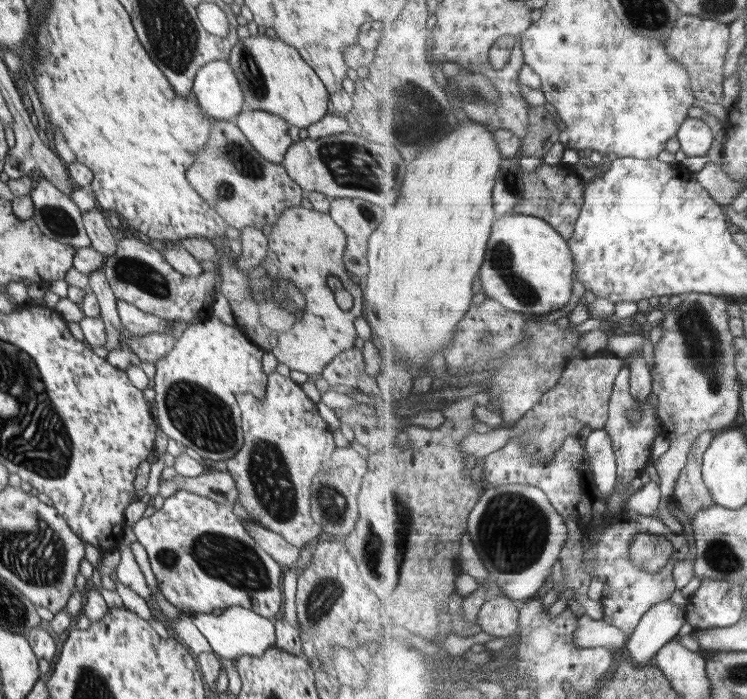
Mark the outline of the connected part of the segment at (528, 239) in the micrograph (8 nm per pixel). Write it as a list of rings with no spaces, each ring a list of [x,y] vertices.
[[[530,213],[506,214],[497,220],[481,282],[489,297],[517,312],[540,312],[540,316],[561,310],[574,298],[576,259],[568,240],[552,223]]]

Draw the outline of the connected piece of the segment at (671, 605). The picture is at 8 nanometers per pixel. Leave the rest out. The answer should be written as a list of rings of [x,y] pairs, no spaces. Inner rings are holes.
[[[667,600],[657,604],[632,634],[627,648],[638,664],[652,664],[660,651],[689,629],[686,607]]]

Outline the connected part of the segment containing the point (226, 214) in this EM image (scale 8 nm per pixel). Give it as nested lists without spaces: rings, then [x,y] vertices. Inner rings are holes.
[[[217,120],[213,124],[207,146],[199,152],[195,163],[187,170],[188,182],[195,191],[213,208],[229,226],[239,231],[247,226],[256,227],[258,230],[267,231],[274,226],[285,208],[300,206],[304,198],[303,188],[294,182],[281,163],[266,160],[244,136],[233,120]]]

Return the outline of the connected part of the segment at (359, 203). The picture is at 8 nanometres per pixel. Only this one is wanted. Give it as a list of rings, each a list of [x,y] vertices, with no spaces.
[[[332,199],[329,215],[347,236],[343,254],[345,267],[361,281],[369,273],[368,239],[379,221],[368,202],[362,199]]]

